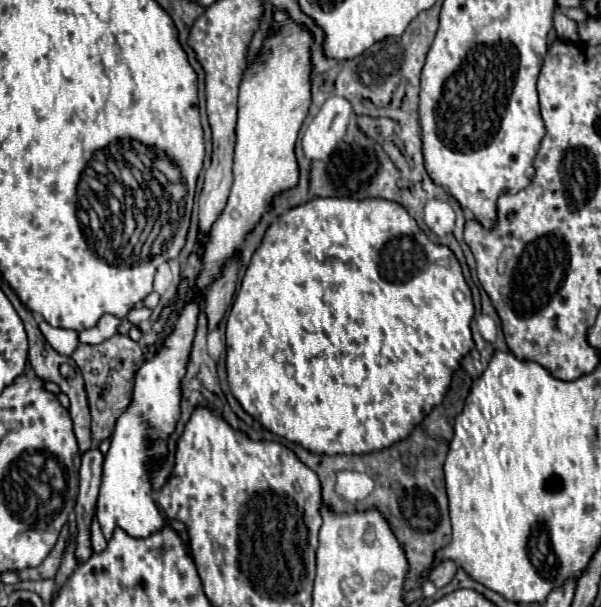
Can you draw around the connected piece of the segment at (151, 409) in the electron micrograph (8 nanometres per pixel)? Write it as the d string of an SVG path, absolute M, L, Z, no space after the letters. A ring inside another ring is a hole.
M198 302L186 304L176 322L176 330L168 336L166 344L136 372L134 402L118 418L110 438L110 450L104 458L98 496L98 522L106 540L110 540L116 526L135 538L146 538L164 528L164 520L150 496L146 462L150 458L166 456L166 440L174 432L174 426L180 418L180 378L186 372L190 344L196 330L196 316ZM148 440L156 440L152 448L148 448Z

